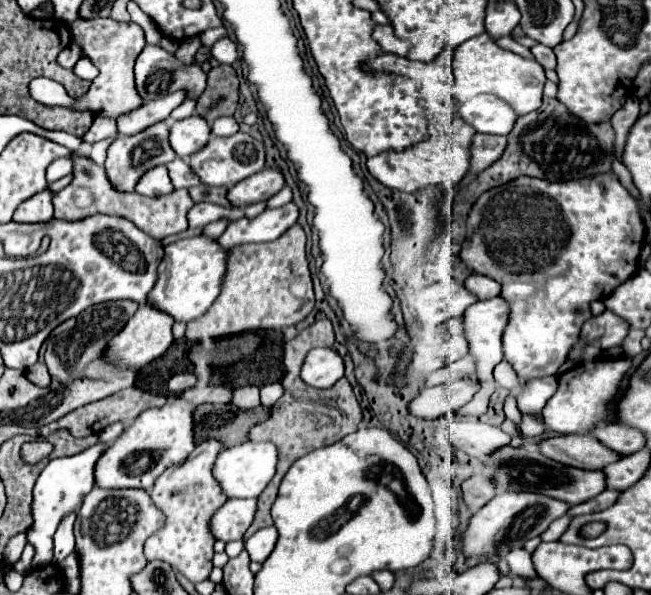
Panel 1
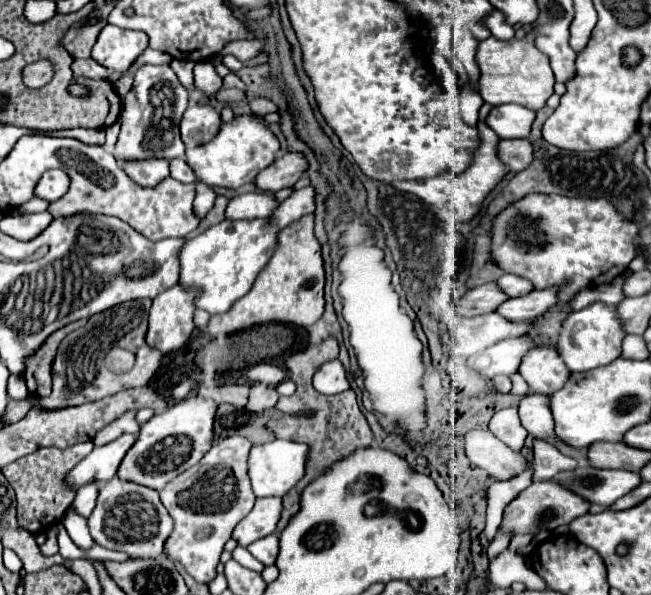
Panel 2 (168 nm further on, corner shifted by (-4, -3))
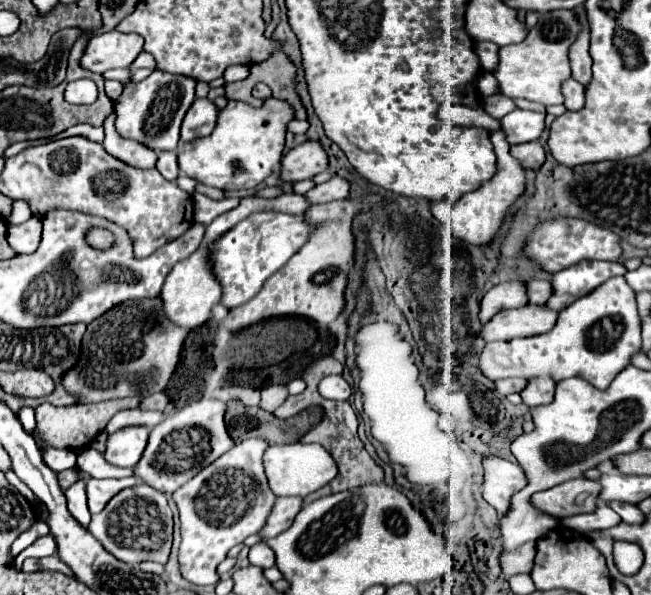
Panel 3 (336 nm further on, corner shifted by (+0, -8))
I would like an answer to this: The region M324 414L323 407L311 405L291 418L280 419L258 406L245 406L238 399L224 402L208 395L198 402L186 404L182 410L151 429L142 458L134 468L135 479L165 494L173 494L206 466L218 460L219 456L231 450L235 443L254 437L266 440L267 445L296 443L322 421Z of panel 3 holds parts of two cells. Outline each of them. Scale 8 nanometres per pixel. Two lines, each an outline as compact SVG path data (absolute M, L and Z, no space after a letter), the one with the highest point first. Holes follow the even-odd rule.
M208 395L165 418L150 431L142 458L134 468L135 479L165 494L176 492L235 445L234 439L227 433L226 411L227 402Z
M233 399L227 402L225 421L227 433L240 443L248 438L257 437L266 440L267 445L288 445L301 441L302 437L322 421L325 412L320 405L311 405L303 411L296 413L291 418L280 419L271 412L266 412L260 407L245 406L241 400Z

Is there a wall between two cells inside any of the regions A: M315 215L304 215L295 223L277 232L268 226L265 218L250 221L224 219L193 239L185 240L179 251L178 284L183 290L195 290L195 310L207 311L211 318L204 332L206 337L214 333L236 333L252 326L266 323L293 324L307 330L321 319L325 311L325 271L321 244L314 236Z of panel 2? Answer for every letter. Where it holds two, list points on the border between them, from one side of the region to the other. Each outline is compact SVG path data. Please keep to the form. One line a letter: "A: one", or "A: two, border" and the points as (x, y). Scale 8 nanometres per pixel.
A: two, border (277, 232), (273, 251), (268, 261), (257, 273), (252, 286), (227, 310), (211, 316)

